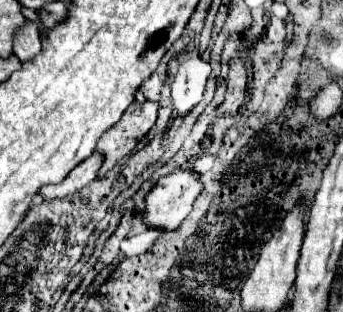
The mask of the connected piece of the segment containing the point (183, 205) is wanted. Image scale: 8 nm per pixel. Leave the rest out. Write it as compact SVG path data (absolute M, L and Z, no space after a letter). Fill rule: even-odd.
M175 170L159 178L147 196L145 222L153 228L175 230L187 218L203 184L193 170Z

